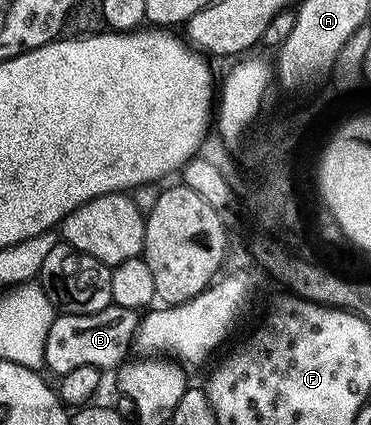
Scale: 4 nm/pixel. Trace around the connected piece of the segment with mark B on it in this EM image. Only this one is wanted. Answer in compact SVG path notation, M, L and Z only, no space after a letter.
M117 306L87 316L55 315L46 339L45 367L51 368L58 378L68 374L68 370L73 368L117 369L135 347L135 332L138 331L139 321L139 317L133 311Z

